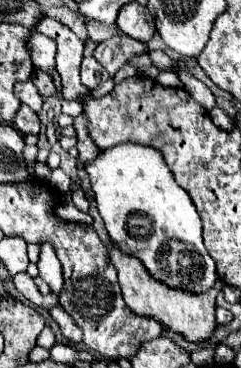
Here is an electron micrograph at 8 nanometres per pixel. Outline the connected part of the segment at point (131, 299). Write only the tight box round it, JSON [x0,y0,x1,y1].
[107,246,223,340]

